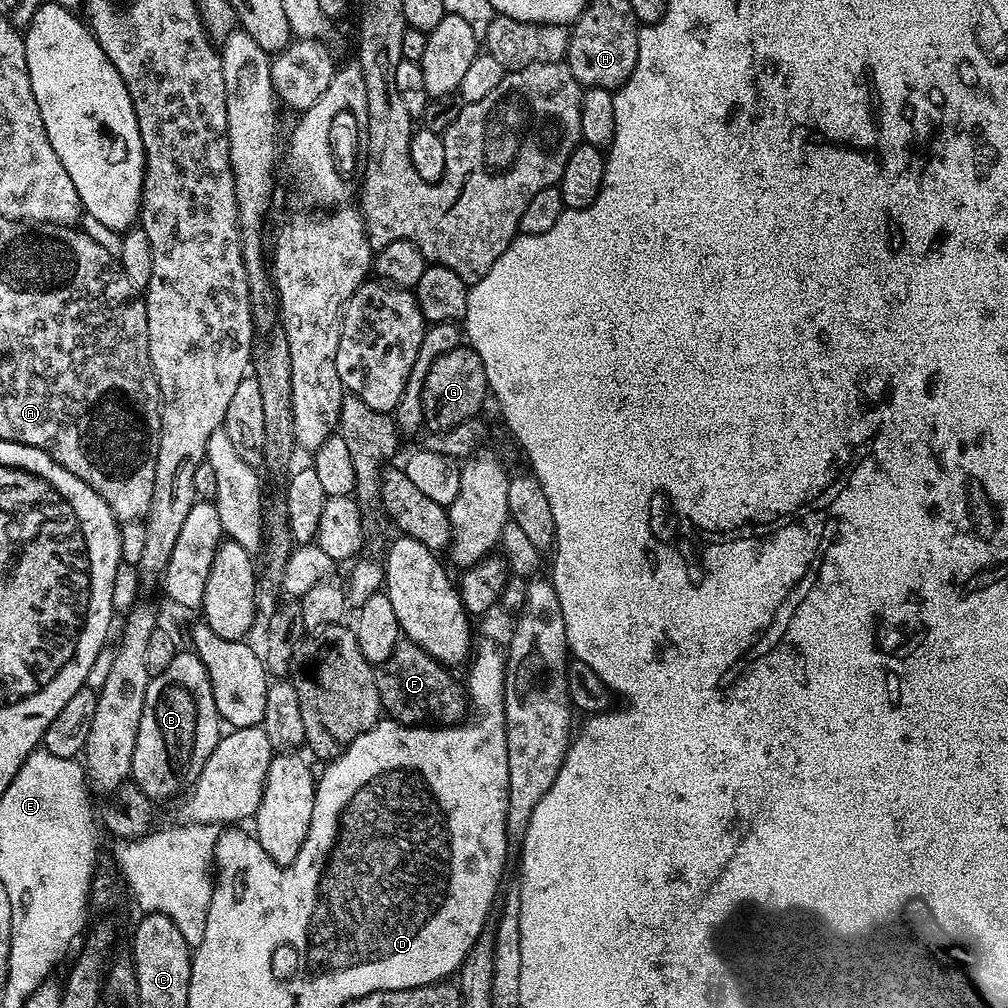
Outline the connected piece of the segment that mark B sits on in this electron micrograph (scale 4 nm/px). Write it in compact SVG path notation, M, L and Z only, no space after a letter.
M177 651L174 662L149 679L142 722L138 722L131 779L153 802L168 800L179 792L187 793L220 740L220 725L222 719L215 708L206 666L195 651Z

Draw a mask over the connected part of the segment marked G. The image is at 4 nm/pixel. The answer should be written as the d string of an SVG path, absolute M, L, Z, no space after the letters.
M461 346L442 354L442 358L438 358L438 362L434 362L434 366L430 366L418 403L423 423L429 424L427 427L433 432L446 432L454 426L465 424L468 420L473 419L477 415L475 412L483 406L484 399L489 399L489 396L488 379L486 370L482 366L482 358L478 358L478 354L471 346Z

